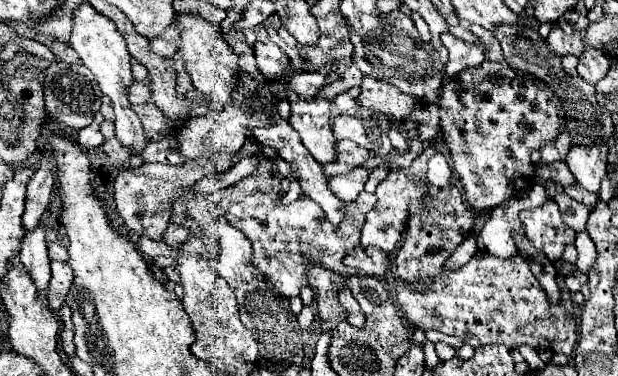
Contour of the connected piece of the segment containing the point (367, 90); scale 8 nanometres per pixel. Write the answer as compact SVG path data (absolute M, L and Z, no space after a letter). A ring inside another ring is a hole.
M364 76L364 80L362 80L362 92L360 92L358 100L364 108L388 114L396 122L406 120L412 114L412 110L420 104L420 100L416 96L404 94L396 86L384 82L384 80L372 80L368 76Z

